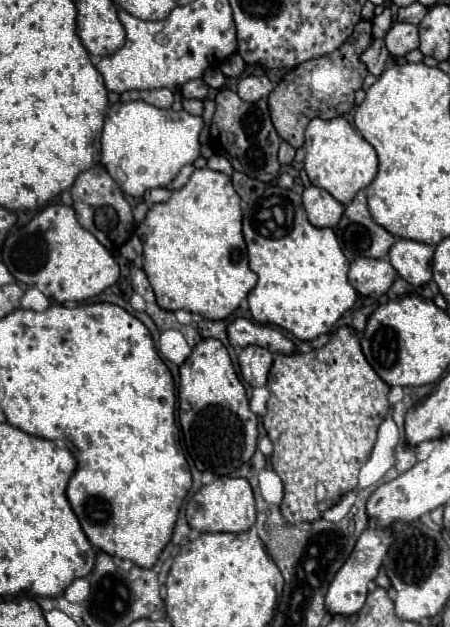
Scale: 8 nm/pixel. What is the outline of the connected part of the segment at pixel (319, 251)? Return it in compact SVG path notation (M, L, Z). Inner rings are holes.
M302 207L296 209L294 213L294 225L290 233L284 237L266 237L258 229L250 229L254 223L246 223L244 219L244 239L248 245L248 257L250 257L250 269L258 275L256 287L248 295L250 303L250 313L258 323L264 325L278 325L292 333L300 341L312 341L322 333L328 333L332 325L342 317L344 311L348 311L356 303L356 289L348 283L348 259L344 257L338 239L334 231L328 229L318 229L310 225L306 211Z

